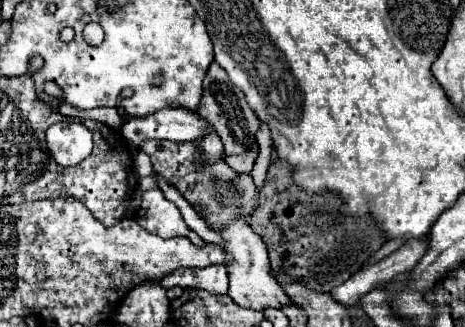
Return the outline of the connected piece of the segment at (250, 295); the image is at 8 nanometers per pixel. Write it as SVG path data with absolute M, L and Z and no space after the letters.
M232 218L228 224L224 224L218 230L218 234L222 234L222 240L224 240L222 250L232 256L232 260L226 262L226 270L228 270L228 278L230 278L228 296L234 302L238 302L240 306L246 306L246 308L254 308L254 310L264 310L270 306L280 308L282 304L290 302L290 298L284 294L282 286L276 282L276 278L272 274L266 244L252 230L252 226L248 224L246 218Z

